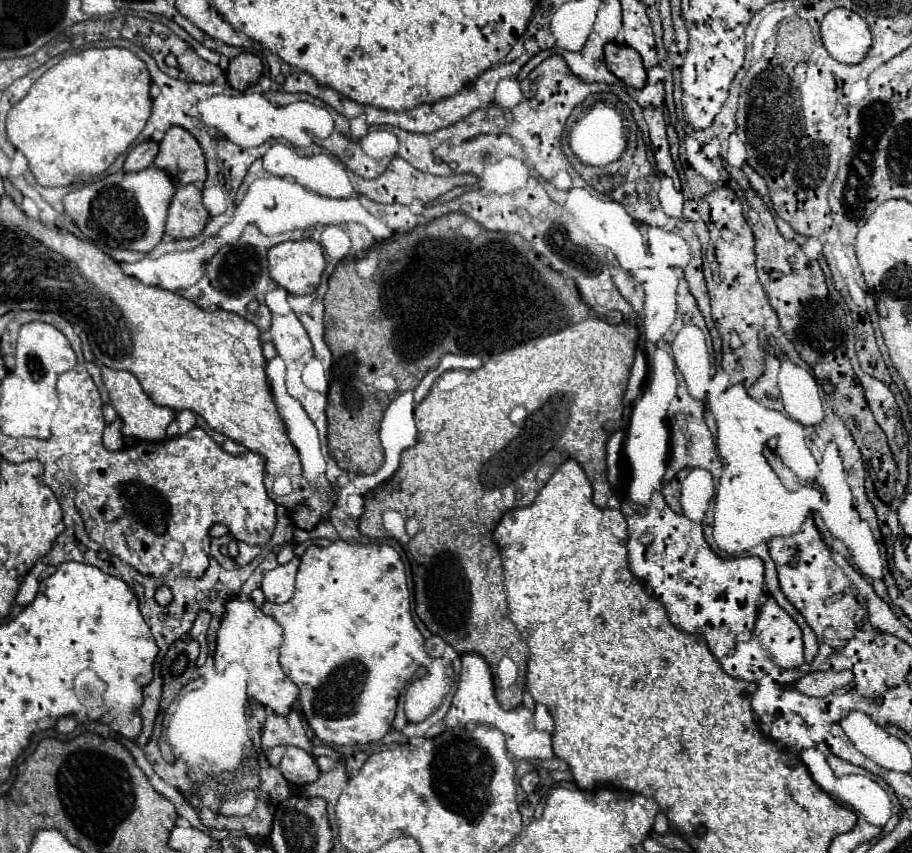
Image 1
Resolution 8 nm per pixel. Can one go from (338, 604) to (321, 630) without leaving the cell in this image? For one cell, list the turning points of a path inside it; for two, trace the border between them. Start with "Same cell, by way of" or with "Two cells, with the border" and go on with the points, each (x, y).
Same cell, by way of (335, 620)

